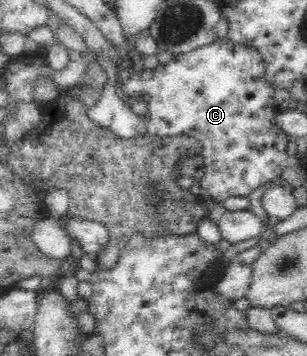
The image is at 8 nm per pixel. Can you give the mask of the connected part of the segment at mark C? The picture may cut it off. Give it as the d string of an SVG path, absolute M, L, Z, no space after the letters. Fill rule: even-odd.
M228 39L216 40L208 45L193 49L192 51L173 56L172 60L166 64L159 64L153 70L141 69L133 67L133 72L129 78L124 81L117 81L118 89L126 95L126 97L139 97L142 93L149 93L150 100L147 103L149 111L149 121L145 124L147 133L153 136L190 136L200 145L201 154L205 159L204 175L198 185L205 191L207 197L210 197L217 203L222 203L228 197L240 196L244 197L252 193L254 189L258 189L260 185L268 183L270 179L278 177L284 171L284 168L291 164L290 157L286 154L287 142L289 135L284 133L276 124L277 109L274 106L274 86L265 78L265 63L263 57L255 47L246 44L237 44Z

